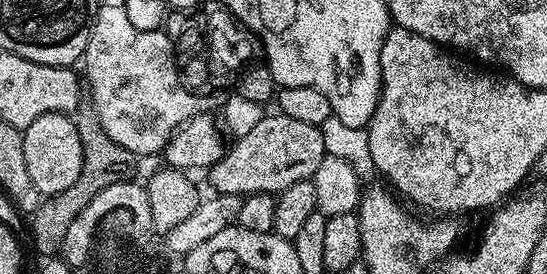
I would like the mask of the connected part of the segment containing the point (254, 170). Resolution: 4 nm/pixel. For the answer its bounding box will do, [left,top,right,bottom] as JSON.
[209,112,326,194]

